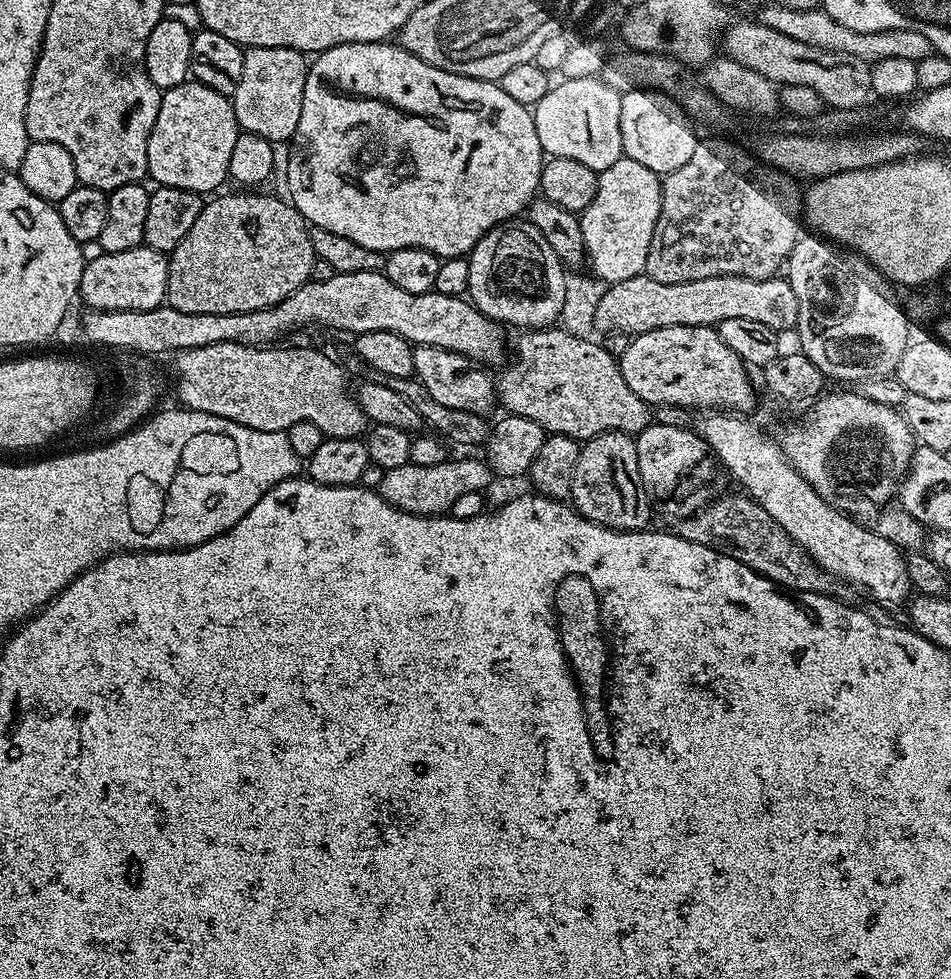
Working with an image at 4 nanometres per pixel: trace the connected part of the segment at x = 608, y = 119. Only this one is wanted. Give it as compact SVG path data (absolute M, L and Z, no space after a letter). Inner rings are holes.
M595 76L561 79L553 83L546 98L542 98L542 102L531 109L534 130L538 130L538 142L542 142L542 150L549 157L574 158L574 162L590 166L590 170L597 174L614 166L614 162L624 155L620 98L621 93L615 92Z

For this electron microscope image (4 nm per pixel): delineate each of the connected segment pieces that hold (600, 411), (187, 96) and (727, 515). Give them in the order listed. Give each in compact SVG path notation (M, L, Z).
M560 326L533 328L519 333L516 357L512 365L498 376L498 400L505 413L530 418L542 426L545 433L554 436L569 436L581 442L603 432L641 432L650 423L650 405L622 378L622 370L615 355L611 356L600 344L583 340L572 332L563 332Z
M191 78L173 88L163 89L158 118L148 143L148 176L156 179L157 185L166 188L215 193L219 189L216 187L228 180L230 153L234 151L234 142L238 142L240 133L240 123L236 121L231 99L218 94L218 90L210 90L210 86L199 84Z
M747 494L740 496L720 496L713 504L708 504L697 516L685 515L674 525L676 535L690 542L698 542L707 548L716 548L730 558L750 566L758 574L774 581L777 587L799 594L802 592L823 593L844 603L855 603L860 590L855 584L838 579L837 576L823 571L817 563L797 543L786 530L766 514L757 500Z

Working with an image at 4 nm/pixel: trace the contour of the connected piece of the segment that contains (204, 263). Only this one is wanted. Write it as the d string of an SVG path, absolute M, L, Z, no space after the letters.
M256 190L232 191L236 192L229 196L213 195L205 203L186 238L182 238L168 256L167 307L182 310L182 314L225 316L253 312L282 302L282 298L294 294L294 290L312 279L312 267L317 258L310 242L310 225L302 213L284 198L259 196Z

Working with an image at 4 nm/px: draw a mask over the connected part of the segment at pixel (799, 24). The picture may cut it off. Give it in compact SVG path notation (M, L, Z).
M772 2L758 16L759 23L770 26L786 38L794 38L794 42L806 42L806 46L818 46L818 50L834 50L838 54L854 54L854 58L862 58L862 62L873 65L882 62L882 58L910 58L918 61L933 55L934 49L930 38L918 34L918 30L886 30L874 34L858 34L858 30L849 30L839 22L834 22L823 7L794 10L790 6L782 6Z

